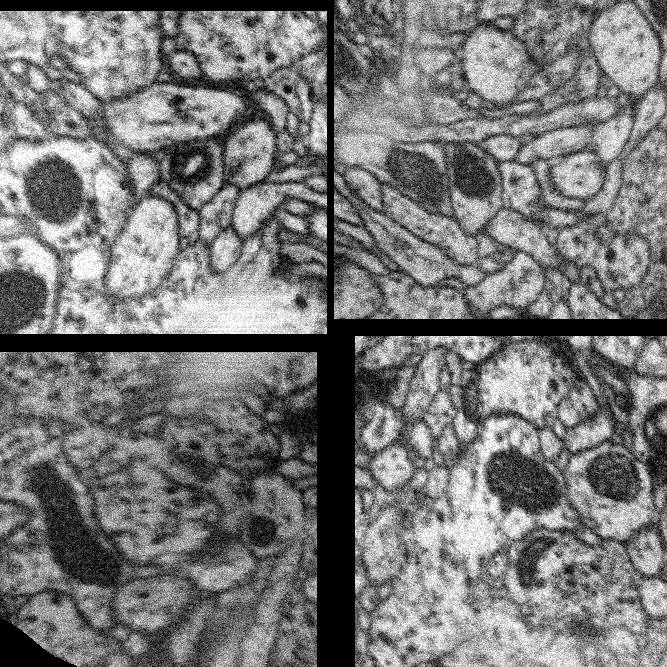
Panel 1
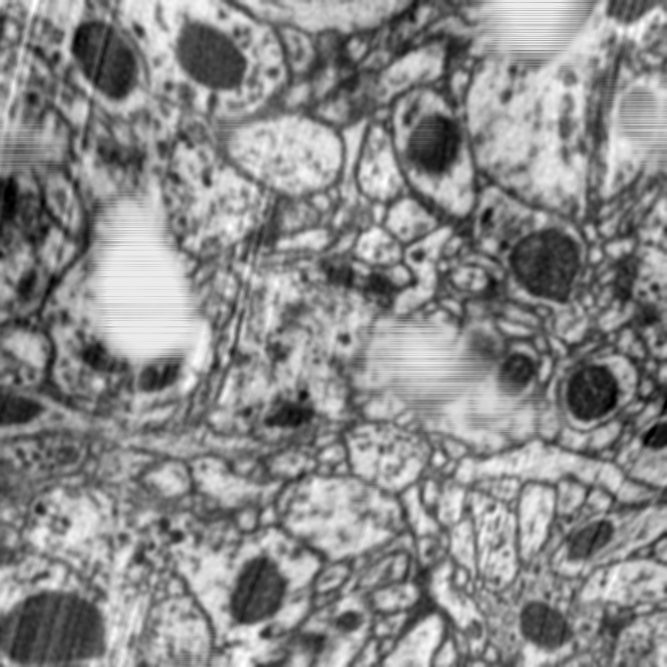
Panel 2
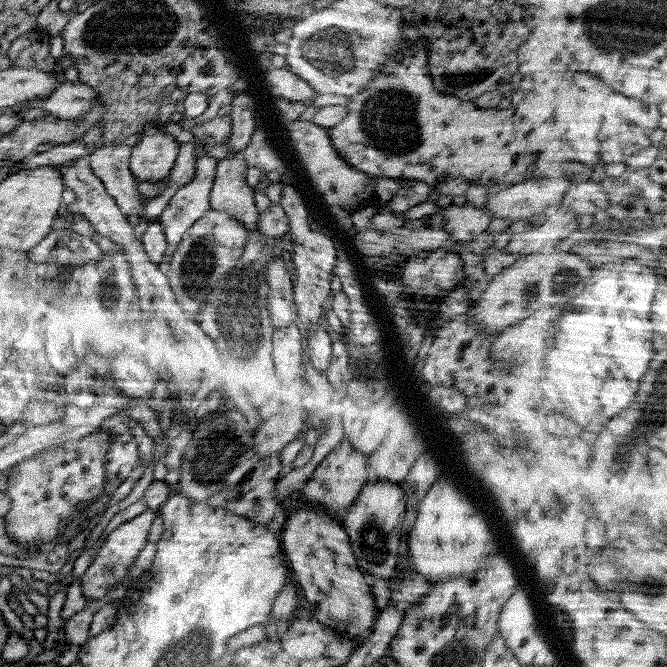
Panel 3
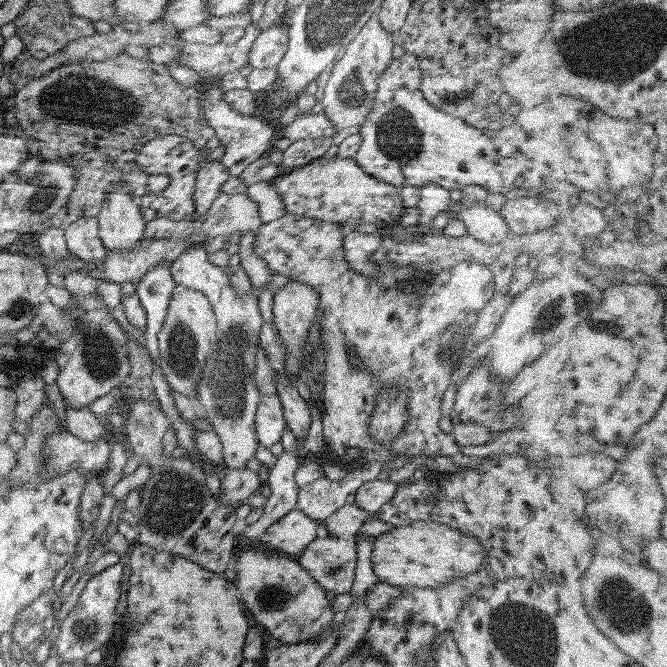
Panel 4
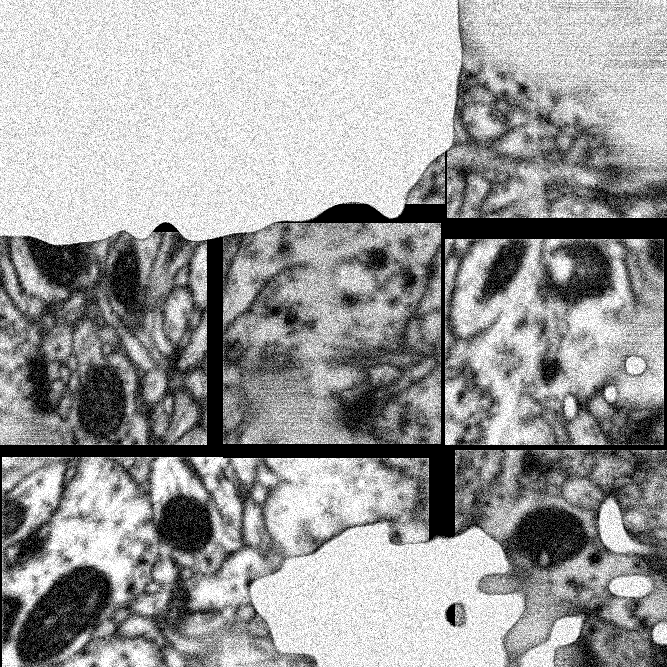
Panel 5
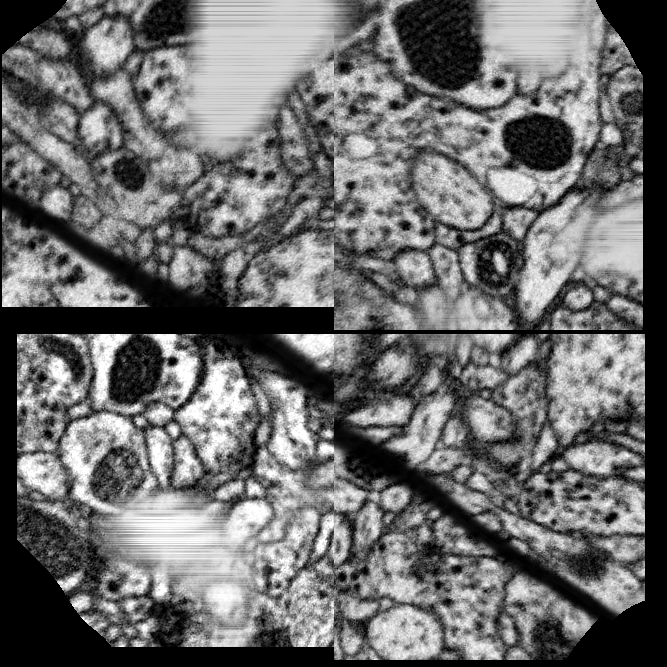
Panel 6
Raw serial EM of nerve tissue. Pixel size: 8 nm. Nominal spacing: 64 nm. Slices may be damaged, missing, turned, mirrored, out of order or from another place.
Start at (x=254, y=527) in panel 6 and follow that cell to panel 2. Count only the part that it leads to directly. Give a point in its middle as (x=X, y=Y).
(x=462, y=610)

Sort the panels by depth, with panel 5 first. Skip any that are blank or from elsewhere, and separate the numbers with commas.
5, 2, 4, 3, 1, 6

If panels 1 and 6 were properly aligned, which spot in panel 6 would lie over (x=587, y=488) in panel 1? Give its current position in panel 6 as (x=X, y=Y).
(x=116, y=442)

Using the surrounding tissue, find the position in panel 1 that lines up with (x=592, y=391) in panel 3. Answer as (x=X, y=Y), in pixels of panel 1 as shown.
(x=130, y=500)

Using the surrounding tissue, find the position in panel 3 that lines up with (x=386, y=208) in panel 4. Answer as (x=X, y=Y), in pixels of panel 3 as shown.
(x=356, y=195)

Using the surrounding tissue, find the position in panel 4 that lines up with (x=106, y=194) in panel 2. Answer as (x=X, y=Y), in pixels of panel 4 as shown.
(x=614, y=484)

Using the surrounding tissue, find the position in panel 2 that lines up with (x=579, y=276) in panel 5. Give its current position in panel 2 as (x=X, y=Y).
(x=98, y=347)

